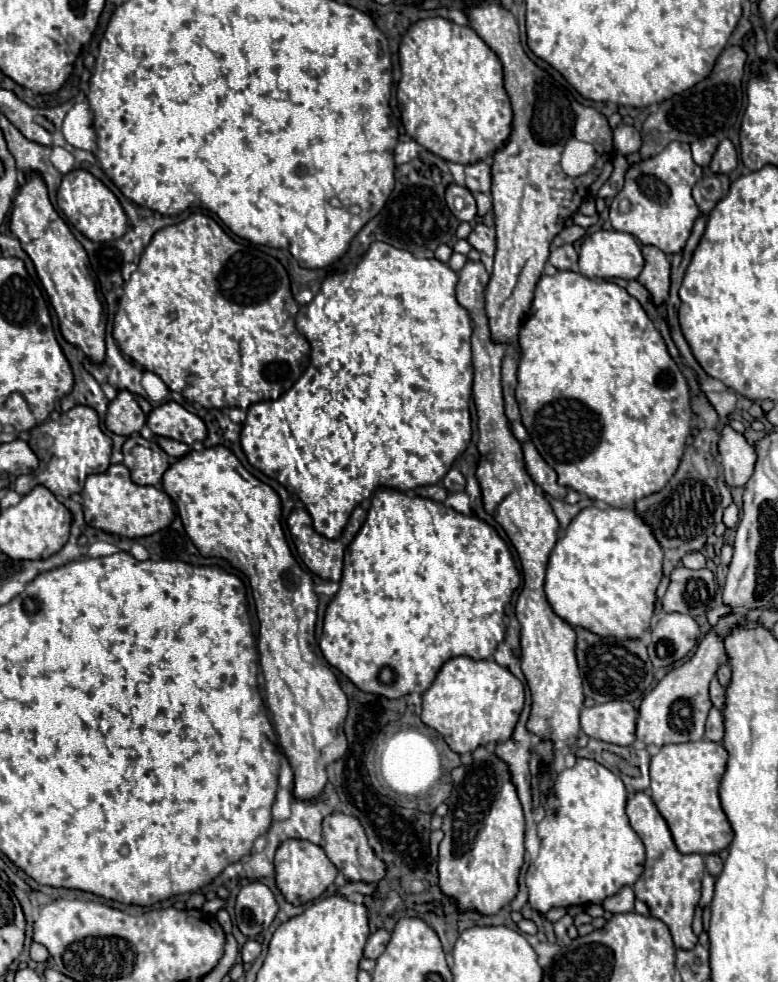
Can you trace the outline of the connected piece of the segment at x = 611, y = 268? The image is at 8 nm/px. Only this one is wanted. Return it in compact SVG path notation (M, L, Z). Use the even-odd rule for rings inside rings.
M599 230L587 236L581 244L579 252L579 272L587 278L623 278L633 280L641 274L645 266L645 258L637 240L631 234L617 232L617 230Z

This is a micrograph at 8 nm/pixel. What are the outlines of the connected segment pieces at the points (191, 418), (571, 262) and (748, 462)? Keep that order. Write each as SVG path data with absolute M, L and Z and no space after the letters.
M163 402L153 408L147 416L147 426L157 436L167 436L185 444L193 444L197 440L205 440L207 428L203 420L191 412L187 412L177 402Z
M563 244L551 252L549 262L559 270L571 270L577 264L577 252L571 244Z
M725 426L721 430L719 454L727 486L743 486L747 478L751 478L751 470L755 466L755 450L751 450L751 444L743 434Z

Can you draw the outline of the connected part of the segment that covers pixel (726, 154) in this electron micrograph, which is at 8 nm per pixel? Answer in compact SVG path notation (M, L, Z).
M723 140L719 146L717 146L717 152L713 154L713 160L709 164L709 170L713 174L729 174L731 170L735 170L737 166L737 152L735 152L735 146L731 144L731 140Z

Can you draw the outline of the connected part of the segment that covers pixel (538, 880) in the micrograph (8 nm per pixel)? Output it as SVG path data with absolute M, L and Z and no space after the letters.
M577 758L573 768L565 768L555 776L551 794L543 802L545 818L537 824L541 840L539 854L525 872L525 884L529 890L529 906L545 914L551 908L569 908L583 904L601 904L605 898L619 892L623 886L631 886L643 874L645 848L641 838L629 826L627 814L627 790L625 784L595 760Z

